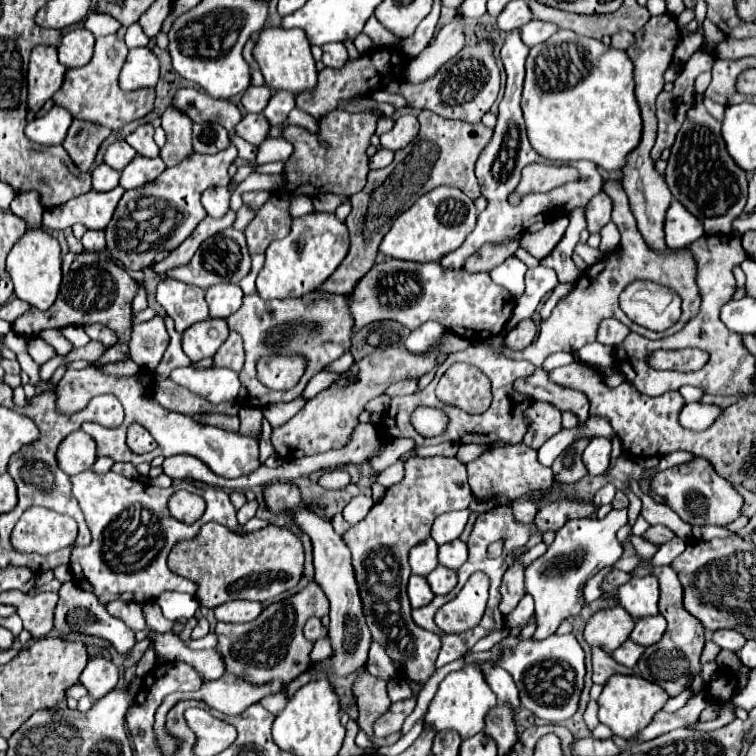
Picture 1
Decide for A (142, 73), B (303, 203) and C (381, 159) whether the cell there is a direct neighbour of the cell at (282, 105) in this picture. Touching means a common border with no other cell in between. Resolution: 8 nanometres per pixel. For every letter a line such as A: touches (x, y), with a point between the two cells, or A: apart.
A: apart
B: apart
C: apart

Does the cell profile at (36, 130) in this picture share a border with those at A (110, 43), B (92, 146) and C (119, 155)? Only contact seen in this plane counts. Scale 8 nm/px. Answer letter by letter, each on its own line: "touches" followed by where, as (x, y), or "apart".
A: touches (65, 109)
B: touches (67, 131)
C: apart

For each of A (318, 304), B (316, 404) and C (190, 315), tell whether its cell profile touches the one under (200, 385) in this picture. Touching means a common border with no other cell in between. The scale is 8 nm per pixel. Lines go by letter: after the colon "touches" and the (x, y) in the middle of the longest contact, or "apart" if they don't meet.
A: touches (239, 387)
B: apart
C: apart

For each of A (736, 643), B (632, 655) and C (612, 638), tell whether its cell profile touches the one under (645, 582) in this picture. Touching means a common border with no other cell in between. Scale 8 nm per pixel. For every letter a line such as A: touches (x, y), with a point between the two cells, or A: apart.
A: apart
B: apart
C: touches (627, 611)

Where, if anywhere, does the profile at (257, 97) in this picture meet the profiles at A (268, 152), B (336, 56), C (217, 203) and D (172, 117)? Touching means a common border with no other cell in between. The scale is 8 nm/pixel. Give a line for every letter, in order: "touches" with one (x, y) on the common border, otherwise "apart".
A: apart
B: apart
C: apart
D: apart

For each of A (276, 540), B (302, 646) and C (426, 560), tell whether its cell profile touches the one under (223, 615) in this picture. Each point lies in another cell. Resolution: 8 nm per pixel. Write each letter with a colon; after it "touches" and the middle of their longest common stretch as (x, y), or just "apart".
A: touches (237, 599)
B: touches (241, 622)
C: apart

